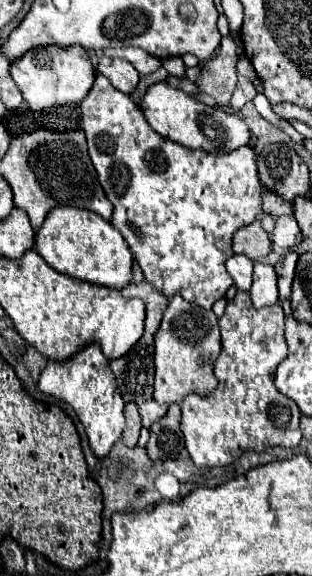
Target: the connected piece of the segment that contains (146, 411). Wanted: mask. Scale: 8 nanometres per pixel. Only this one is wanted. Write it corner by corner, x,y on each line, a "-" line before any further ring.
155,400
145,402
139,406
139,414
141,414
141,426
143,428
151,428
157,420
161,420
167,414
169,406
159,406

